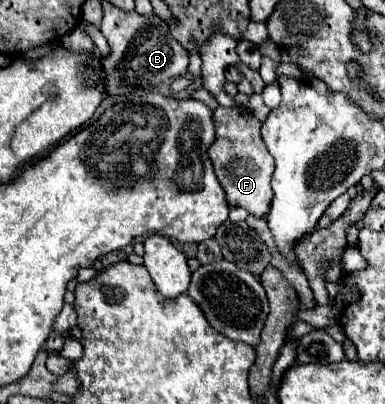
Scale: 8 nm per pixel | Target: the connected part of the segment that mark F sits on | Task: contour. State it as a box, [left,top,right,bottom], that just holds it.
[208,106,274,218]

